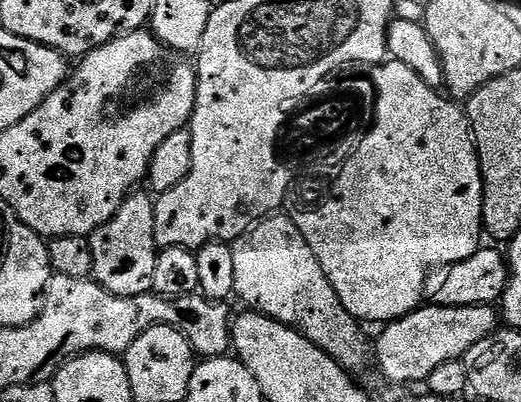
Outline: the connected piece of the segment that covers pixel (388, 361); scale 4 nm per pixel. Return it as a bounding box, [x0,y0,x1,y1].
[373,305,501,385]

